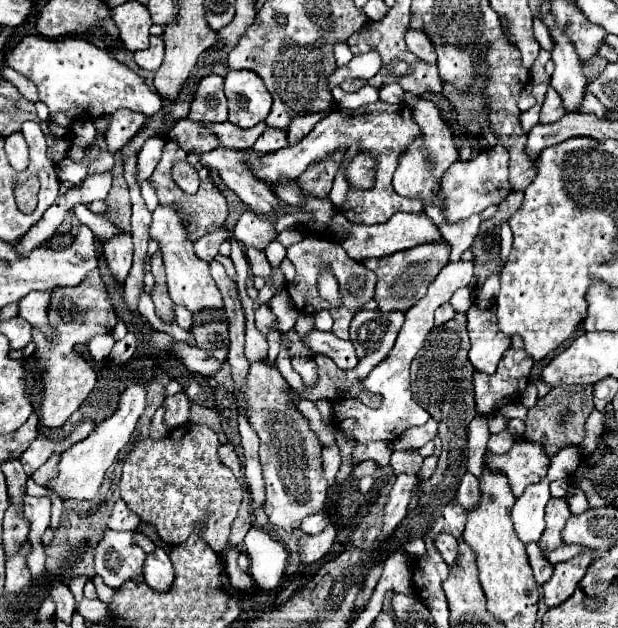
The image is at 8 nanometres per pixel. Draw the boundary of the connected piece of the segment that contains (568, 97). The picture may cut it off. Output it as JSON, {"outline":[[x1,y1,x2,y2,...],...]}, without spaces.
{"outline":[[545,16,543,22,551,30,551,36,555,40,555,50,553,50,553,62,555,62,555,72,551,76,551,86,557,90,557,94,563,100,563,106,567,112,579,110,583,98,585,98,585,88,587,80,583,76,579,56,573,50,573,44,559,34,559,30,553,24,553,16]]}

